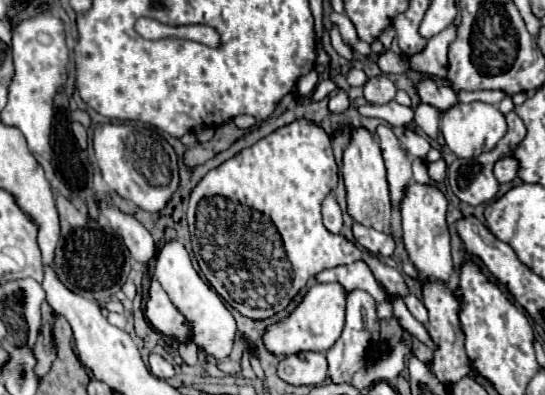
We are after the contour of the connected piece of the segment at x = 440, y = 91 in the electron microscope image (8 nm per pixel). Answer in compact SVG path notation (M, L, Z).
M423 79L417 85L417 91L419 91L419 97L421 97L423 103L429 103L431 107L437 107L439 115L443 115L449 107L453 107L457 103L455 93L449 87L443 87L443 85L435 83L433 79Z

